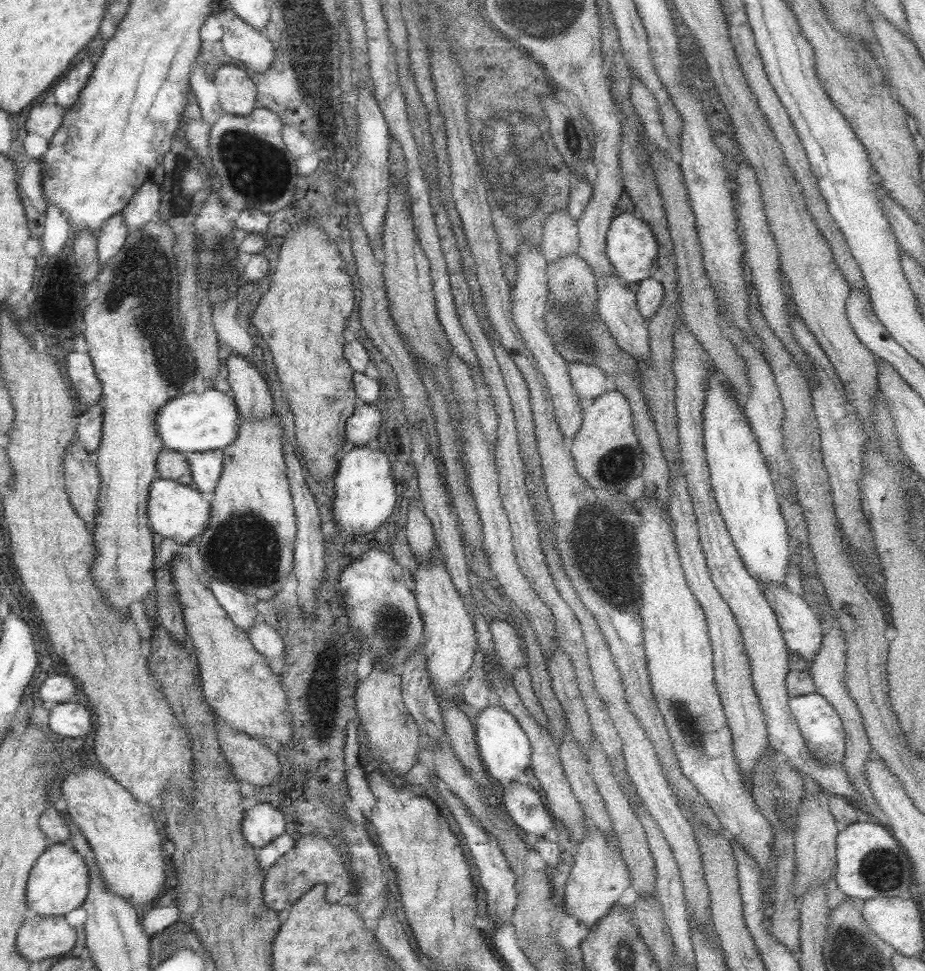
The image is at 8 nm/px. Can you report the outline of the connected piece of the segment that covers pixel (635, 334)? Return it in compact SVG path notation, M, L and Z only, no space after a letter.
M614 276L596 278L595 309L597 317L607 327L615 346L635 359L637 364L650 365L648 322L637 311L634 290L623 286Z

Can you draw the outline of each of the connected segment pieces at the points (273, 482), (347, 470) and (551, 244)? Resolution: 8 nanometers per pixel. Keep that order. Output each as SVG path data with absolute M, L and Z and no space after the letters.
M233 354L226 359L229 394L240 420L234 441L222 449L222 467L213 491L213 499L209 502L209 520L195 543L205 572L211 578L234 586L252 597L252 600L266 600L280 590L287 575L293 570L296 524L284 465L284 438L280 438L283 431L281 416L274 415L269 384L265 384L265 380L259 376L261 370L255 366L254 360Z
M363 445L352 447L344 456L338 460L334 479L331 480L331 489L334 491L333 516L335 516L335 526L341 534L347 536L357 536L365 534L379 528L383 521L391 514L395 506L395 487L389 466L387 455L376 445Z
M557 209L544 218L539 249L547 263L574 253L577 245L576 221L566 211Z

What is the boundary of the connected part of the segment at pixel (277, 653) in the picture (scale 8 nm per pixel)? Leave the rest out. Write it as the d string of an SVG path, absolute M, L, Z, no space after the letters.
M259 618L246 630L252 647L264 656L268 667L278 675L283 668L283 641L279 633Z

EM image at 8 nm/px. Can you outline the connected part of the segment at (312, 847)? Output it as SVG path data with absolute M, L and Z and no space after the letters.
M319 834L301 837L294 841L294 845L285 851L275 862L264 871L261 897L265 906L268 906L276 913L279 910L289 910L289 907L297 901L305 892L308 892L316 885L325 886L325 901L337 903L343 896L352 890L351 880L347 875L347 868L343 868L343 861L339 851L327 842Z

